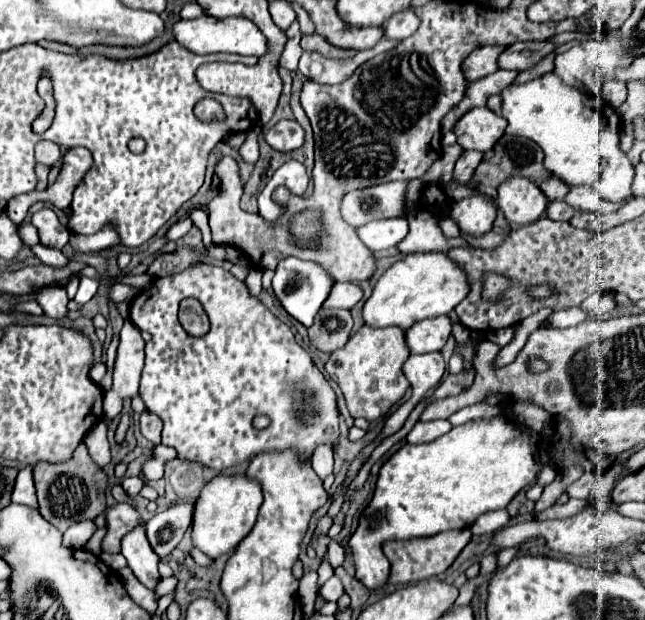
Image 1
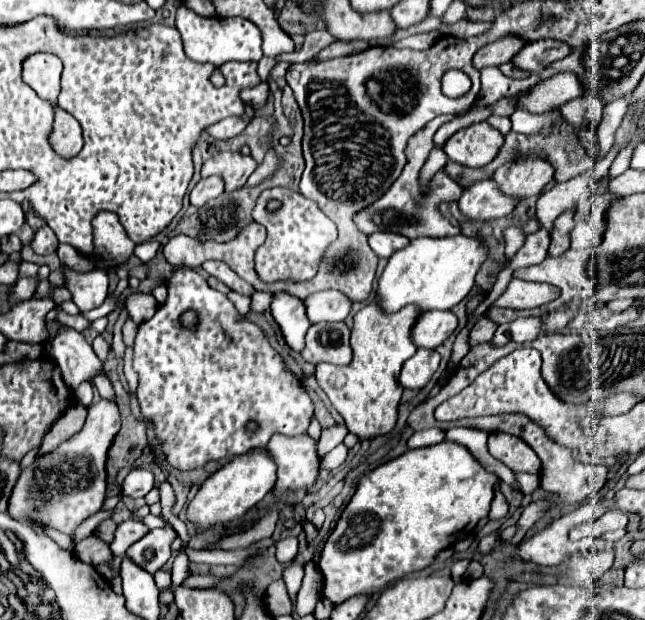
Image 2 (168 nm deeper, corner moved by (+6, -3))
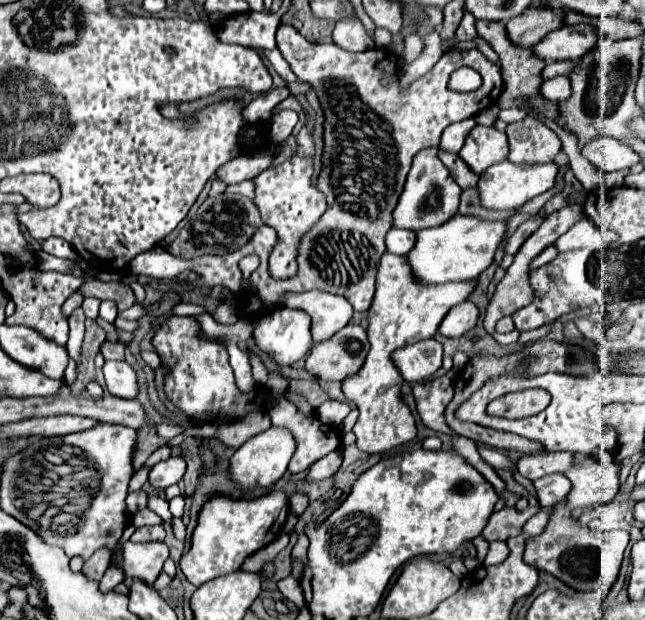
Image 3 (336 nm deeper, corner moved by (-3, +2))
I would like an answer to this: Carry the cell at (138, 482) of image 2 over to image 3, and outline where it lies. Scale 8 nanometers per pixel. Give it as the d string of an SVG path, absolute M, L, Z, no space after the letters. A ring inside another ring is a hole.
M173 455L161 463L157 463L151 473L149 473L149 481L151 485L155 485L157 489L165 489L173 483L177 483L185 473L185 459L181 455Z

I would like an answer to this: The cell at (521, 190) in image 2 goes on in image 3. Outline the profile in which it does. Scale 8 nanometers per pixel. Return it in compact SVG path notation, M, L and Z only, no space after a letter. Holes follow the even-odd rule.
M527 115L523 121L509 123L509 161L513 163L549 163L555 161L561 141L543 121Z

